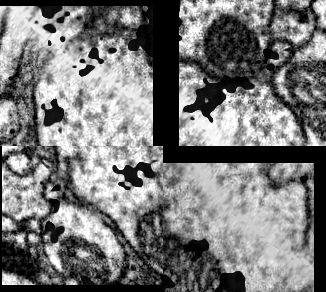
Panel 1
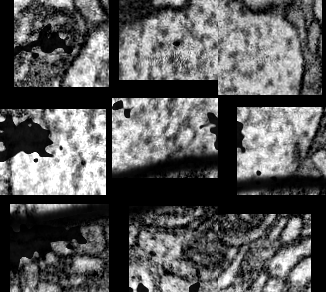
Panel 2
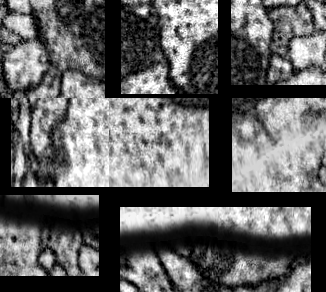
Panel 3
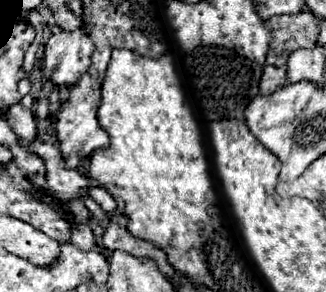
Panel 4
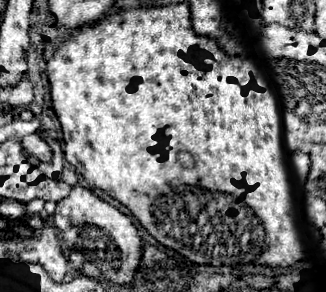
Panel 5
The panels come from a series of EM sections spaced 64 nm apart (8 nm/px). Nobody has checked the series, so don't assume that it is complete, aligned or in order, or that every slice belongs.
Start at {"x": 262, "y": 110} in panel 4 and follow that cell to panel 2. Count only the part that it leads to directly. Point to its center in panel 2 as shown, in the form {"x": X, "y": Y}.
{"x": 25, "y": 33}

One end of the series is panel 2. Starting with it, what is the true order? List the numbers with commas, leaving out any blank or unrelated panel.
2, 1, 5, 3, 4

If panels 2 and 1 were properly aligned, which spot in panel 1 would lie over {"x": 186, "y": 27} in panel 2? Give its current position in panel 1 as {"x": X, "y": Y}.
{"x": 146, "y": 81}

